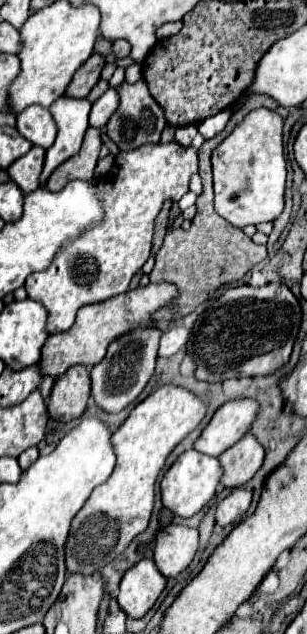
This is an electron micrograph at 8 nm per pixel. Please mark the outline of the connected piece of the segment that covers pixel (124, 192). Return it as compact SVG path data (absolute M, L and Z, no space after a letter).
M178 141L146 143L144 147L116 155L112 169L96 181L98 197L104 207L102 223L84 231L78 239L70 239L48 269L32 273L26 279L24 287L28 297L40 301L48 311L48 333L68 331L80 307L128 291L132 275L142 269L150 257L154 221L164 201L184 197L196 171L198 151L194 151L194 147L182 147Z

